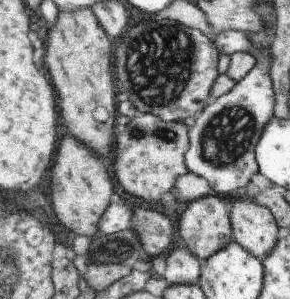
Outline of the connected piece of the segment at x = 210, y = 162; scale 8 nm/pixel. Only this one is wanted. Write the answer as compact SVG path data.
M225 31L218 32L213 38L210 38L218 53L231 55L234 52L246 52L253 56L254 67L233 86L217 98L207 100L199 114L194 117L193 126L188 127L188 147L184 154L184 165L189 173L196 174L204 178L215 194L234 194L234 191L245 186L249 178L258 170L258 164L255 162L254 146L260 137L265 123L273 117L272 108L274 103L274 94L272 84L268 75L268 64L270 63L270 48L259 51L246 36L243 31Z

